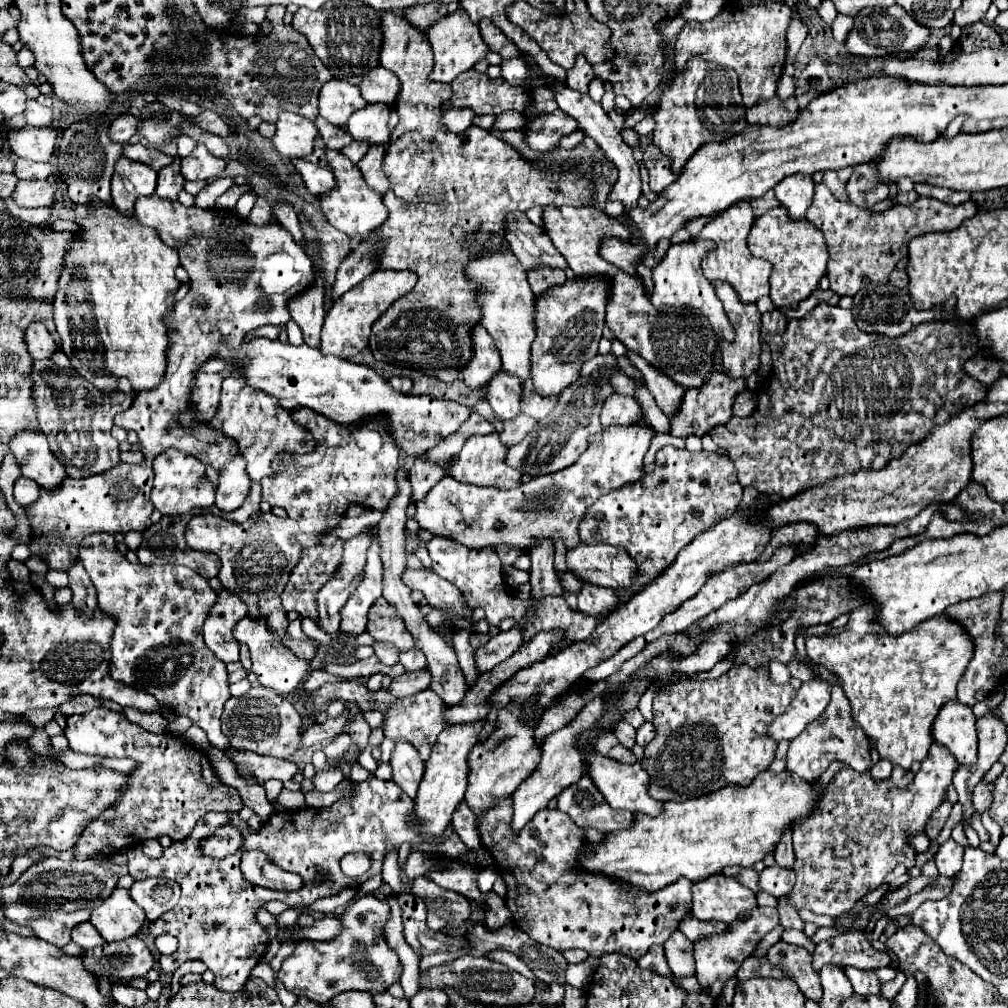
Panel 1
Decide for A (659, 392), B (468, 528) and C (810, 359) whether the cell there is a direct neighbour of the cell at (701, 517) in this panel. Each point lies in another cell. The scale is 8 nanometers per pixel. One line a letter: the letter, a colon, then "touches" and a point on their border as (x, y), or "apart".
A: apart
B: touches (601, 497)
C: touches (735, 472)

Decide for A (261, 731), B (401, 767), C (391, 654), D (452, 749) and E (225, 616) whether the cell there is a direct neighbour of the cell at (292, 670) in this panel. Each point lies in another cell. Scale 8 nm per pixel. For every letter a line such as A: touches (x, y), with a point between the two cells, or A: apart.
A: touches (270, 689)
B: apart
C: apart
D: apart
E: touches (234, 626)

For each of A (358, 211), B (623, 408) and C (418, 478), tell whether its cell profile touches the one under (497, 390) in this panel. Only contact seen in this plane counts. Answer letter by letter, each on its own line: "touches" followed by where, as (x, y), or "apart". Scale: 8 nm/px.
A: apart
B: apart
C: apart

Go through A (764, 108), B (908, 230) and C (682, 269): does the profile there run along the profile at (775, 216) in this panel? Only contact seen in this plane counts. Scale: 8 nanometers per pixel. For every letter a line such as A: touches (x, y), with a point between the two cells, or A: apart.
A: apart
B: touches (823, 240)
C: apart

